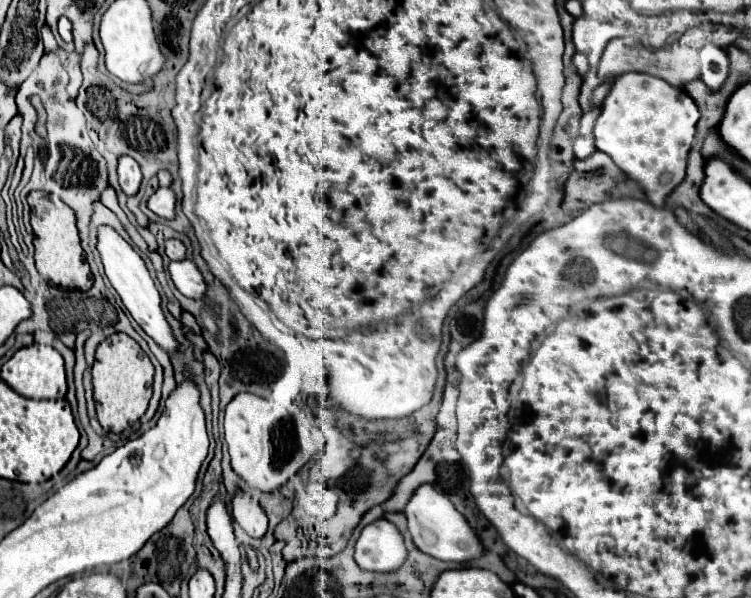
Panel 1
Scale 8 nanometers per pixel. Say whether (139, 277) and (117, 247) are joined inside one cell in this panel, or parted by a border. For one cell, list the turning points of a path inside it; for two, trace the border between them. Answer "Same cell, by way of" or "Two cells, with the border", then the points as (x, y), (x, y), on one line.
Same cell, by way of (130, 262)

